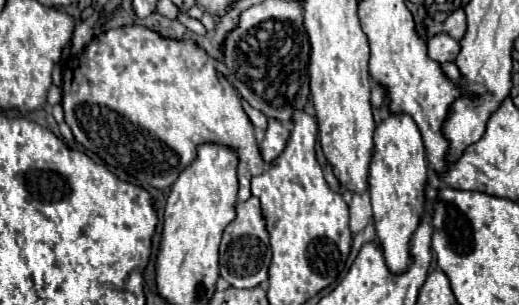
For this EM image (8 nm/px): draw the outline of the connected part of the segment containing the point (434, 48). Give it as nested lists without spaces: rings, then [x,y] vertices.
[[[441,32],[441,34],[435,34],[427,40],[427,50],[429,50],[431,60],[443,64],[443,62],[453,62],[457,58],[461,46],[449,34]]]

